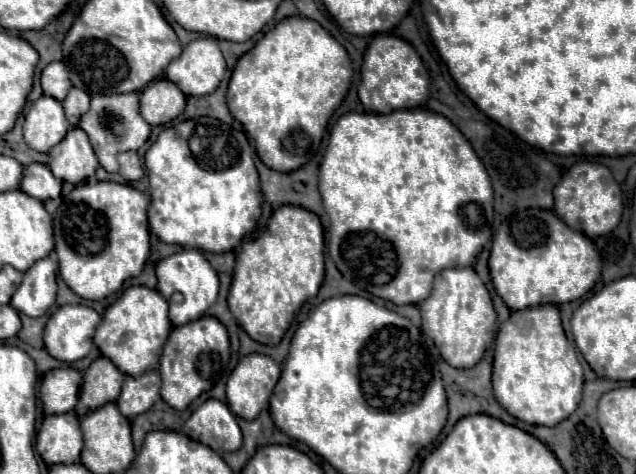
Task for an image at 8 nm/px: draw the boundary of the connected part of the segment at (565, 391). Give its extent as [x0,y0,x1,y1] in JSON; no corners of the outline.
[492,304,584,426]

